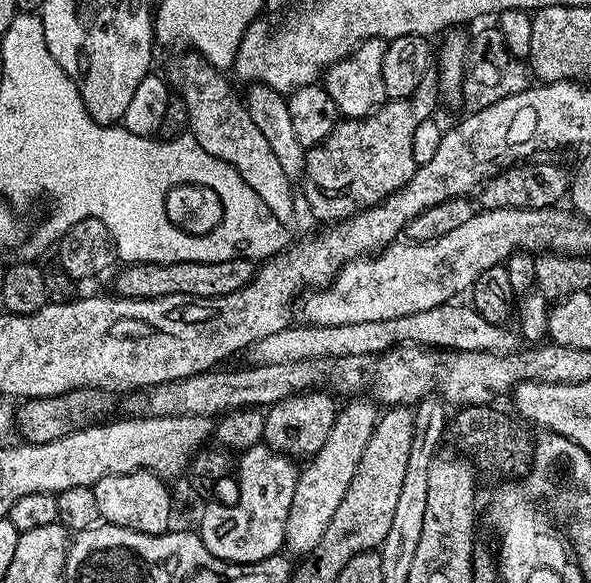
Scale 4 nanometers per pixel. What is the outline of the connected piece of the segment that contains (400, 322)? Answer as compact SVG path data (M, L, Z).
M450 302L439 306L431 306L431 310L423 310L422 312L407 314L406 316L400 316L394 320L384 320L383 322L359 322L358 324L329 326L327 328L316 326L300 326L301 328L296 328L296 326L290 326L252 345L252 363L254 365L279 366L280 364L290 364L291 362L299 362L300 360L315 358L316 356L372 356L388 351L390 348L404 342L412 342L417 346L434 346L439 350L499 352L502 354L508 354L518 347L519 336L516 331L513 331L514 333L508 332L510 330L508 327L487 322L487 318L483 318L483 314L479 314L477 309L468 303L465 303L466 305L457 303Z

